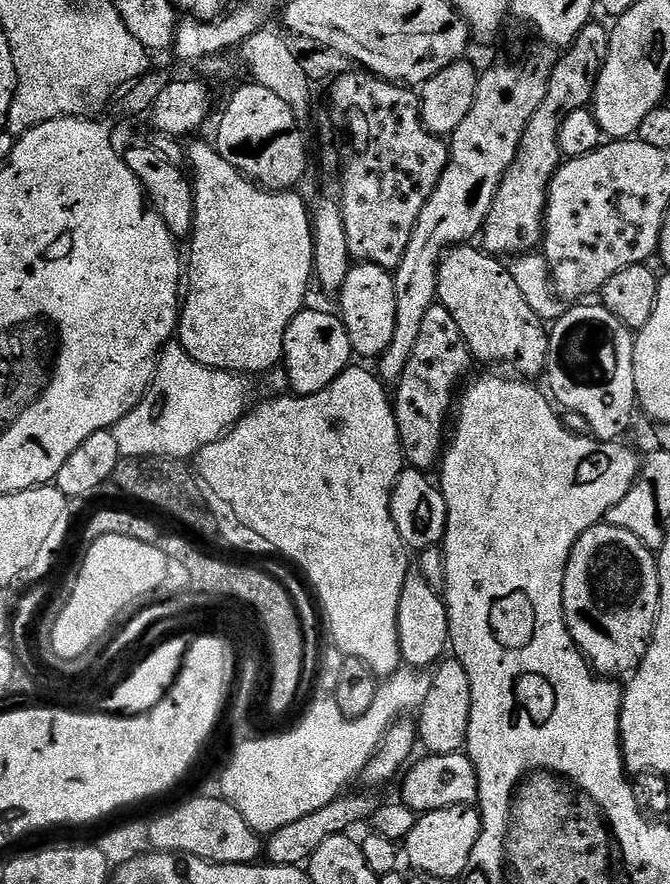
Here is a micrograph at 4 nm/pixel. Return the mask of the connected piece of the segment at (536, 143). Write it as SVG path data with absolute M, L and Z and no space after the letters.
M588 23L578 34L578 38L574 38L571 46L561 55L565 56L561 60L559 57L553 63L550 82L546 86L546 98L542 98L542 106L534 110L534 118L530 118L518 142L514 162L510 170L506 170L494 194L492 208L484 219L482 248L497 258L515 258L523 253L531 253L541 243L548 187L552 175L562 163L560 127L564 117L574 114L574 110L588 108L591 105L592 93L596 90L596 76L608 53L609 29L596 23Z

